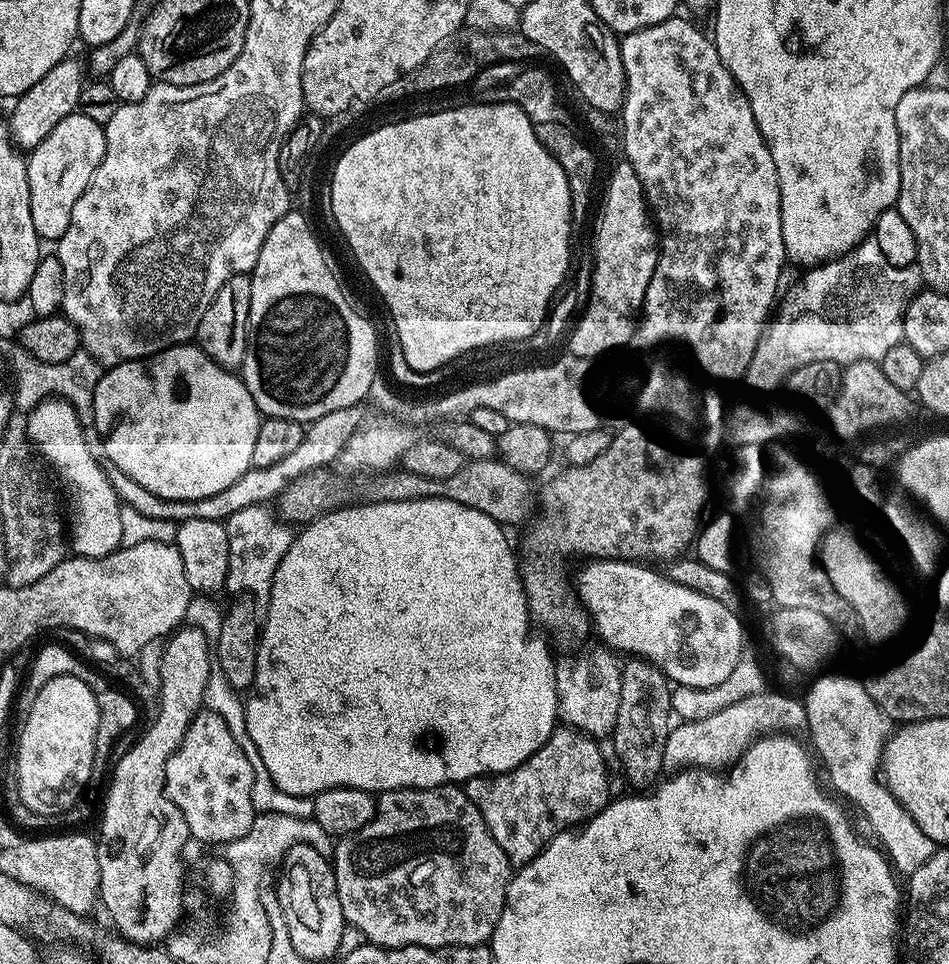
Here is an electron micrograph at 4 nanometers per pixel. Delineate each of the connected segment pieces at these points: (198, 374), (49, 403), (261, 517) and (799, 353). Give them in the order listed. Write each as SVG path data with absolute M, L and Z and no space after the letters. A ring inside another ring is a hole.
M195 343L176 344L172 348L163 348L153 356L145 356L143 360L127 360L121 364L111 365L103 373L93 392L92 410L95 431L100 431L100 436L104 439L104 452L108 455L107 463L118 466L118 470L122 470L122 474L126 474L134 482L138 482L138 486L146 486L146 490L158 494L158 498L167 500L210 498L210 494L218 494L220 491L226 490L226 486L231 486L237 478L242 478L242 474L246 474L246 470L252 467L254 441L258 439L261 422L258 406L254 402L250 390L246 390L243 379L235 371L215 364Z
M51 398L41 401L36 408L27 413L26 418L27 439L48 464L52 463L52 468L60 475L60 480L64 483L64 492L72 503L71 551L91 560L100 560L115 552L123 542L120 513L122 501L110 482L105 465L96 461L96 456L88 445L89 433L80 423L75 406L69 400Z
M263 504L246 506L246 510L230 514L230 518L223 521L223 525L226 538L230 542L230 562L224 588L232 592L245 592L248 596L267 598L272 589L274 574L286 550L290 550L292 545L293 525L289 521L281 520L271 507Z
M875 238L805 272L796 288L783 293L778 311L769 319L754 350L746 384L756 392L772 392L779 384L781 387L788 373L801 362L879 362L886 350L904 340L906 310L922 288L919 267L899 268L894 262L886 262L886 254L882 254Z

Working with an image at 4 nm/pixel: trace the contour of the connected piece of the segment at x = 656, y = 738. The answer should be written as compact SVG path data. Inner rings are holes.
M628 658L623 661L621 672L621 701L618 707L617 724L611 738L616 751L618 767L633 784L633 789L648 790L661 779L664 767L664 738L669 731L668 715L673 715L673 685L657 665L648 660Z

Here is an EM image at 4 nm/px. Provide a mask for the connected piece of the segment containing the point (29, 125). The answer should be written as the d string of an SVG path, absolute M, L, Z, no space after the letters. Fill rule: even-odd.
M67 58L58 62L48 74L35 82L34 86L30 86L20 96L15 97L13 104L16 105L12 108L10 127L12 142L17 148L21 150L36 148L44 141L46 134L50 134L50 130L54 130L54 126L62 122L62 118L66 118L70 113L79 109L80 92L86 83L84 72L86 76L85 65L83 68L78 61Z

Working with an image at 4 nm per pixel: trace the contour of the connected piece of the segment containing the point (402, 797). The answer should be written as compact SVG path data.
M444 784L441 788L403 788L393 792L379 793L376 802L374 818L362 830L353 836L343 837L339 841L334 855L336 870L336 885L338 898L342 902L342 914L345 925L352 925L365 935L367 943L377 944L379 948L405 948L418 946L419 948L475 948L484 946L491 941L498 918L504 909L504 899L508 893L508 882L513 875L513 865L504 859L502 846L494 842L482 814L470 802L463 787Z

